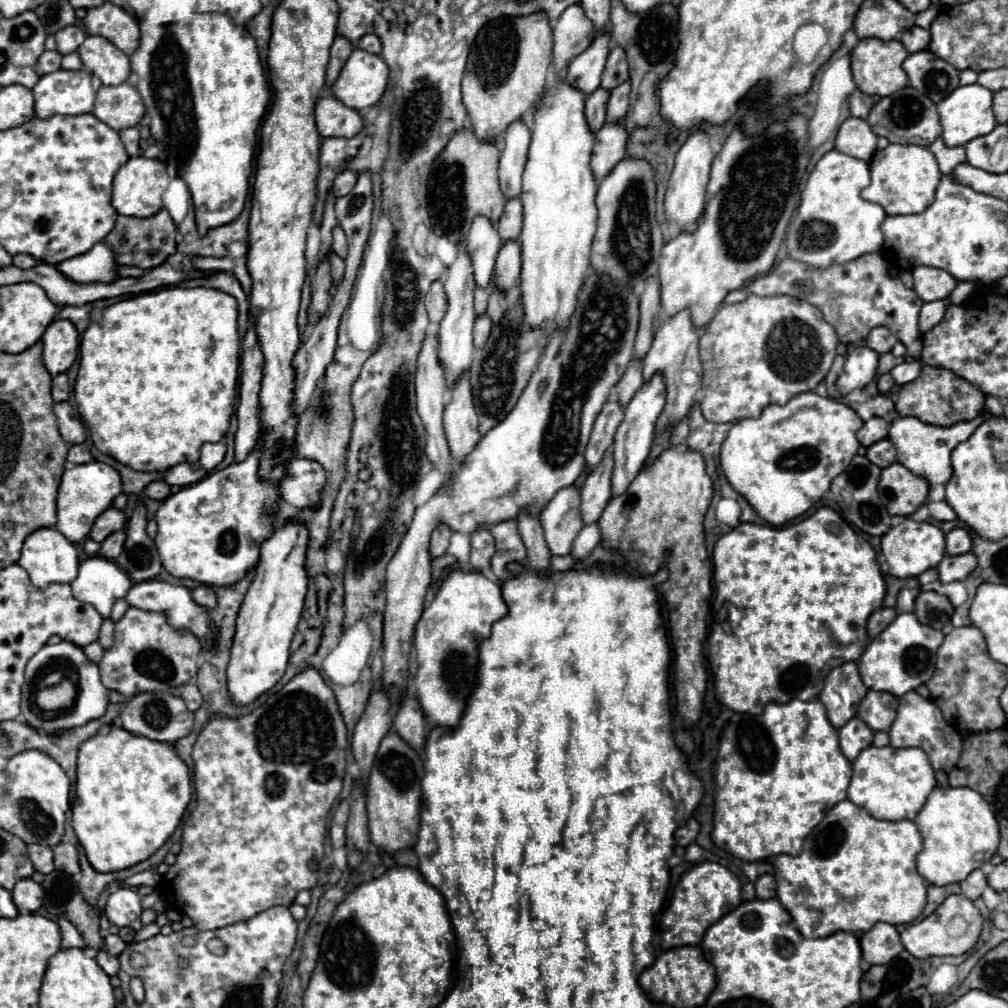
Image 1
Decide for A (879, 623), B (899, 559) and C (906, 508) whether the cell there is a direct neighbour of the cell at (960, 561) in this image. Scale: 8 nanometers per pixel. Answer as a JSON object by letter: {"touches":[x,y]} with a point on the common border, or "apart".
{"A":"apart","B":{"touches":[940,561]},"C":"apart"}

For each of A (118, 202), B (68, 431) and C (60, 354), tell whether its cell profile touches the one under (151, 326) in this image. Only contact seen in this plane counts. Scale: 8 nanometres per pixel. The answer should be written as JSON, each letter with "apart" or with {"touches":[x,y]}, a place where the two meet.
{"A":"apart","B":{"touches":[81,418]},"C":{"touches":[78,347]}}

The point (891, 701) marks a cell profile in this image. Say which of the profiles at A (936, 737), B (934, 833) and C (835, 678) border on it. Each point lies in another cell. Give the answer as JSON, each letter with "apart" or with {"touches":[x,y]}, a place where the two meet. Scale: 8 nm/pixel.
{"A":{"touches":[895,716]},"B":"apart","C":{"touches":[860,701]}}

